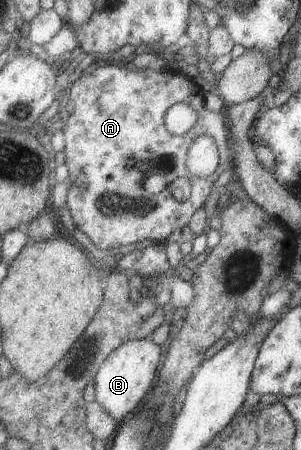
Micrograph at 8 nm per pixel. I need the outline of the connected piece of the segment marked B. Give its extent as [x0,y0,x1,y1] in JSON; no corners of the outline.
[94,337,161,423]

